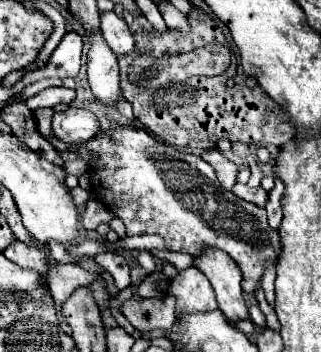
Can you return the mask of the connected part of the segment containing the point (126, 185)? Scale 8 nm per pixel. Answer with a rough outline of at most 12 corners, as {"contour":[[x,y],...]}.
{"contour":[[115,125],[81,147],[127,237],[221,249],[255,293],[279,255],[265,209],[201,155]]}

